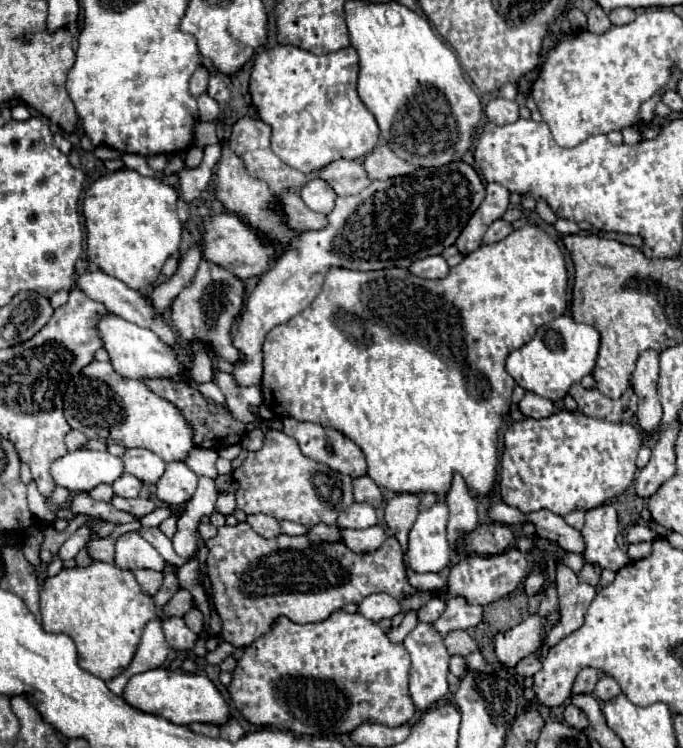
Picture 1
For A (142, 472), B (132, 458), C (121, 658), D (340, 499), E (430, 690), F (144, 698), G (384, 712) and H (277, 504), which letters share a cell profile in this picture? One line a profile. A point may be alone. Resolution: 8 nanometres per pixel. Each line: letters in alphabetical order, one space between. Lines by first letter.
A B
C
D H
E
F
G

